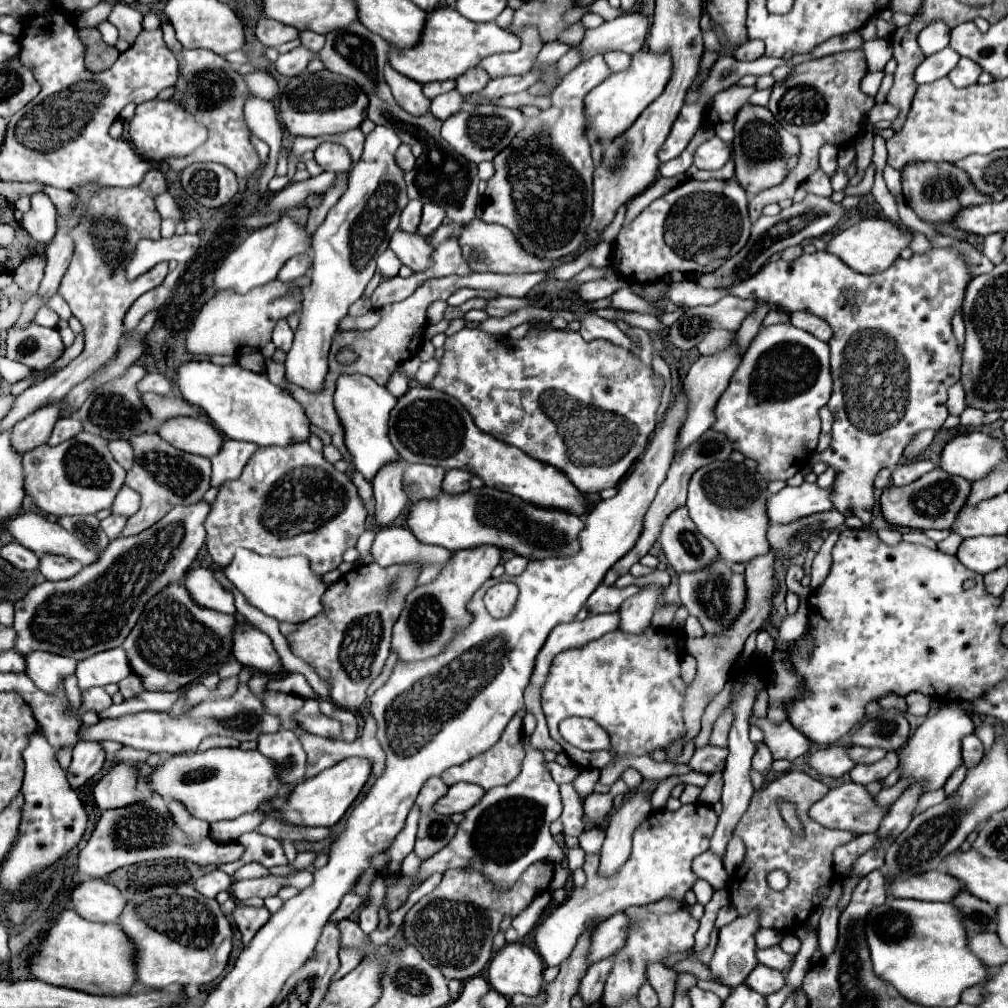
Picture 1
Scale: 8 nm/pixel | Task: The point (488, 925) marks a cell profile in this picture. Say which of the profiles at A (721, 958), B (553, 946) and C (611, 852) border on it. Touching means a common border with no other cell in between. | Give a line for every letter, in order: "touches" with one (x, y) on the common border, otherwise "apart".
A: apart
B: apart
C: apart

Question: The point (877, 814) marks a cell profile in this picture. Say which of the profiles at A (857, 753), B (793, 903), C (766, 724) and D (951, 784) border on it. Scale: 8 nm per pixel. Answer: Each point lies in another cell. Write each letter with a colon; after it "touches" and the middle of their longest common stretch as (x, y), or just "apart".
A: apart
B: touches (824, 825)
C: apart
D: apart

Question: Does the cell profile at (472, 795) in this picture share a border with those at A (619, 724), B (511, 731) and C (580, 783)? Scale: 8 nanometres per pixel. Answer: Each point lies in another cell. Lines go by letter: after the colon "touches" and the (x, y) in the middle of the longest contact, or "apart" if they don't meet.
A: apart
B: touches (469, 782)
C: apart

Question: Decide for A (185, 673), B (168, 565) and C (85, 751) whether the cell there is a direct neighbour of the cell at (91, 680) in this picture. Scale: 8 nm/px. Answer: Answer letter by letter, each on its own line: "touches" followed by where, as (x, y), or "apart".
A: touches (127, 658)
B: touches (106, 650)
C: apart

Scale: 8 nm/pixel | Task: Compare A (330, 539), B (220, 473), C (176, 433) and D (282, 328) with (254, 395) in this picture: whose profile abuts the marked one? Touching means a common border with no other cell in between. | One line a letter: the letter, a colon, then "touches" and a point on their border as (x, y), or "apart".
A: touches (282, 445)
B: touches (243, 440)
C: touches (215, 427)
D: apart

